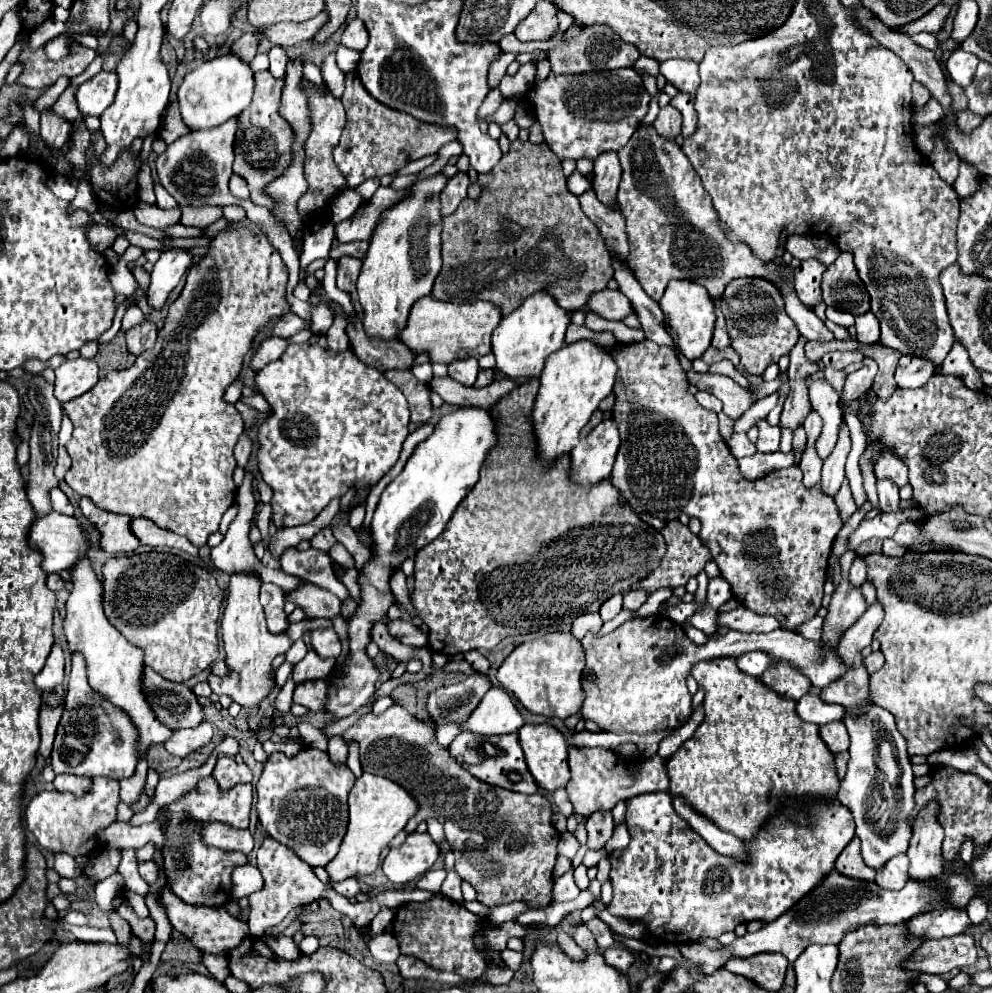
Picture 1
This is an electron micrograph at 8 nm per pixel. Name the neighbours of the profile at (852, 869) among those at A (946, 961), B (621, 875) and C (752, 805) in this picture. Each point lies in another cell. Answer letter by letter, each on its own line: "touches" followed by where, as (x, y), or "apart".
A: apart
B: touches (842, 851)
C: apart

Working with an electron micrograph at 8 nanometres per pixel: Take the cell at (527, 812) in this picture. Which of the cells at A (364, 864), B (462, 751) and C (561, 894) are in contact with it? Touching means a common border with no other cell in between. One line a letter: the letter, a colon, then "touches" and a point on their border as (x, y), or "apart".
A: touches (399, 786)
B: touches (483, 780)
C: touches (551, 890)

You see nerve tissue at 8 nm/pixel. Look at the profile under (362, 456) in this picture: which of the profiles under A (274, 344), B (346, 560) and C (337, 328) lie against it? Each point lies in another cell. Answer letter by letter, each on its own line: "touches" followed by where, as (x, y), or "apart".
A: touches (274, 360)
B: apart
C: touches (331, 349)

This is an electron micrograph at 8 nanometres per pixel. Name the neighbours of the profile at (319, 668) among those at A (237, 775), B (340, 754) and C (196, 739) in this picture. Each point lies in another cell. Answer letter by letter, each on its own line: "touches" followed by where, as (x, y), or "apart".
A: apart
B: apart
C: apart

